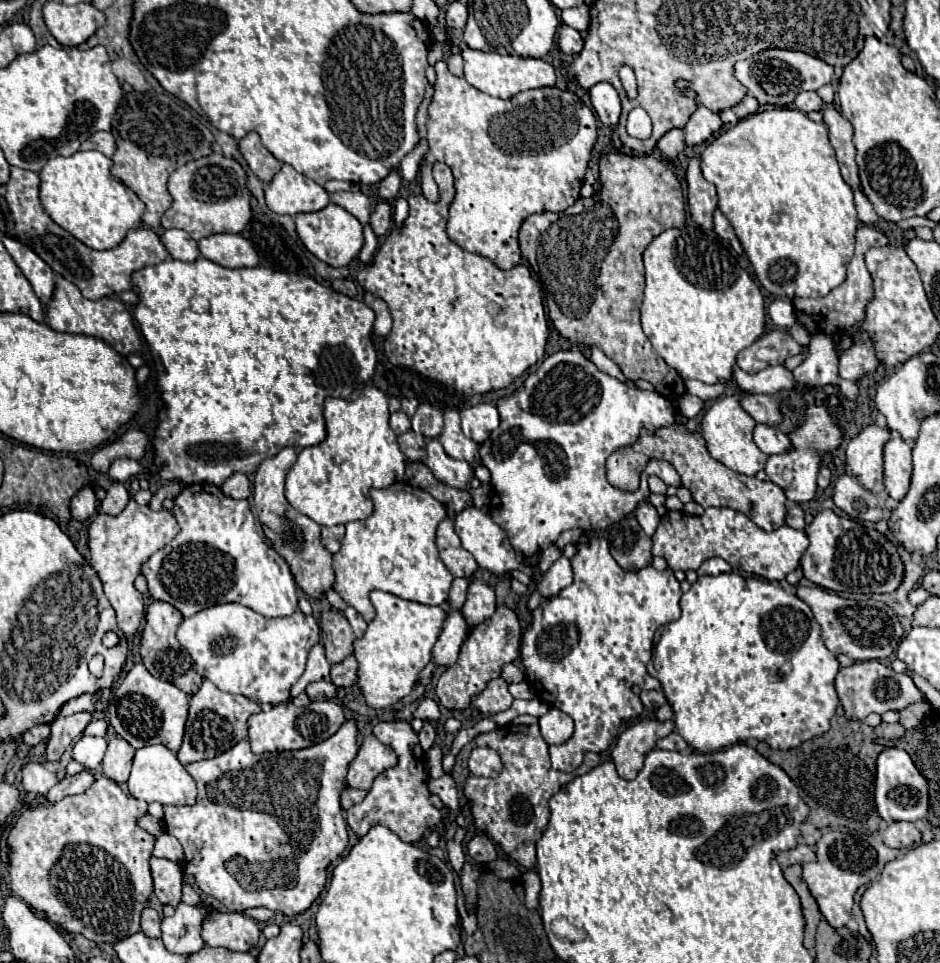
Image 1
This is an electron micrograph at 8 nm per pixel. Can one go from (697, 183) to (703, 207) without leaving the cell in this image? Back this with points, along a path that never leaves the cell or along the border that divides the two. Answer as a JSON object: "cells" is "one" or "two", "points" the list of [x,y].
{"cells":"one","points":[[700,196],[707,205]]}

